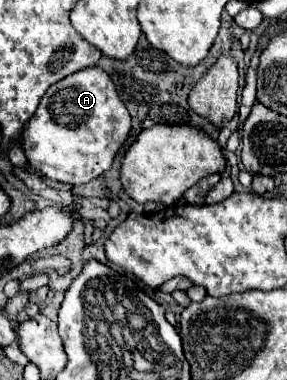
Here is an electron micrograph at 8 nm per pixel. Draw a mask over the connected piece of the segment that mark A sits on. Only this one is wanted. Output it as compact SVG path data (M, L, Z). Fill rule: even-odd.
M88 67L54 83L22 129L22 147L30 167L68 185L88 183L106 173L130 133L130 113L118 99L108 73Z

